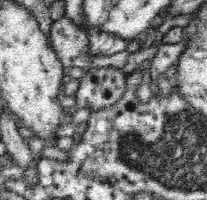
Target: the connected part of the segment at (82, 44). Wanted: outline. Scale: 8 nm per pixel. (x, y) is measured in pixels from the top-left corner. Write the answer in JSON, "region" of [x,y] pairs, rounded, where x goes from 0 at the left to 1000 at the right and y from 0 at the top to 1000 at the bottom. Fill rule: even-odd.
{"region":[[[300,85],[246,125],[246,235],[271,260],[300,335],[333,350],[353,335],[517,335],[536,325],[536,270],[440,260],[440,200],[425,165],[391,140],[377,100]]]}

